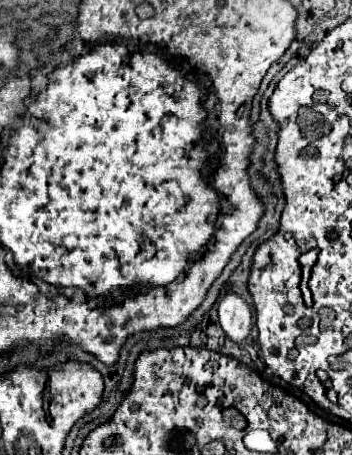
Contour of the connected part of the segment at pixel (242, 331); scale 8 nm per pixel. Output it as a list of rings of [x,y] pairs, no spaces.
[[[228,291],[218,301],[218,315],[220,315],[220,327],[232,341],[242,341],[250,335],[252,329],[250,307],[234,291]]]

